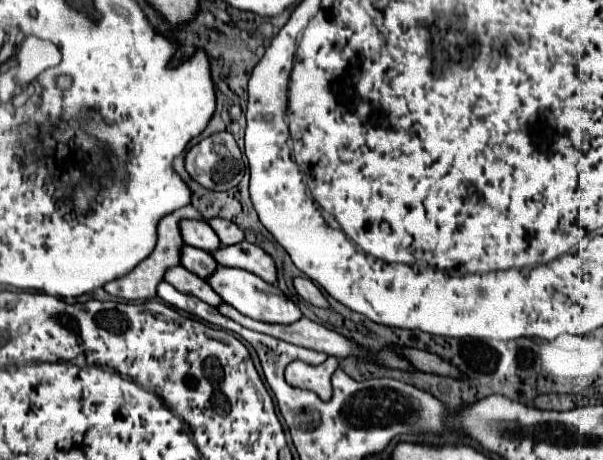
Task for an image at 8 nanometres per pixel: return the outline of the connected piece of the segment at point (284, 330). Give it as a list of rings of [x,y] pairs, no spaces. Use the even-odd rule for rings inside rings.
[[[217,305],[217,311],[233,321],[237,321],[239,325],[251,329],[251,331],[261,331],[265,335],[271,335],[275,339],[299,345],[299,347],[307,347],[307,349],[315,349],[315,351],[323,351],[327,355],[333,355],[337,359],[341,357],[349,357],[349,355],[361,355],[363,351],[357,349],[357,345],[353,345],[349,339],[345,339],[343,335],[315,323],[309,321],[305,317],[301,317],[297,323],[293,325],[273,325],[273,323],[261,323],[261,321],[253,321],[251,317],[241,315],[237,309],[233,309],[231,305]]]

